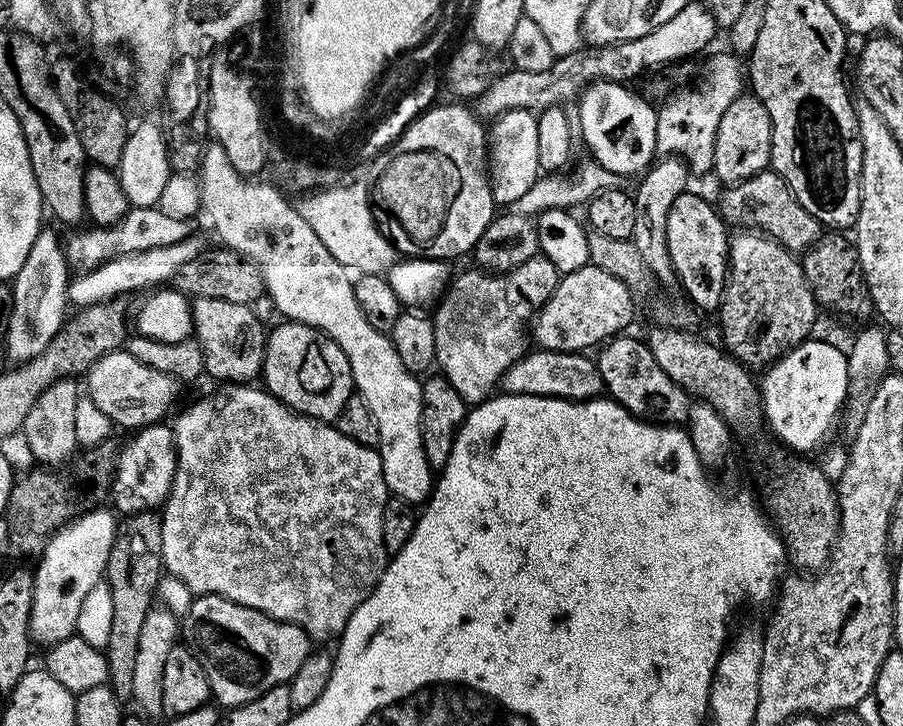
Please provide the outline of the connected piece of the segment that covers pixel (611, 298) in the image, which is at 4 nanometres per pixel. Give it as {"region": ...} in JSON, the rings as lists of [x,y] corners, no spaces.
{"region":[[[590,262],[559,277],[552,289],[552,297],[535,317],[534,327],[530,332],[531,339],[535,343],[537,340],[540,343],[537,345],[549,352],[595,349],[627,329],[624,327],[631,322],[632,311],[636,308],[632,300],[635,300],[634,293],[621,280]]]}

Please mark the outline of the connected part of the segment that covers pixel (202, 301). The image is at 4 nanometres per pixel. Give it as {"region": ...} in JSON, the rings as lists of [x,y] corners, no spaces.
{"region":[[[195,297],[192,300],[192,327],[194,339],[200,344],[204,355],[204,372],[212,375],[216,382],[252,382],[264,368],[264,328],[256,317],[255,307],[226,302],[222,298]]]}

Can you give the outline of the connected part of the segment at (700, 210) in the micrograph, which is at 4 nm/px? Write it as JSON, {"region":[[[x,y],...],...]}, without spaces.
{"region":[[[692,191],[678,194],[674,206],[670,206],[670,218],[666,218],[666,246],[670,250],[670,262],[676,271],[679,287],[684,287],[683,295],[697,309],[705,308],[715,313],[724,298],[724,285],[728,283],[730,228],[713,201],[711,204]]]}

